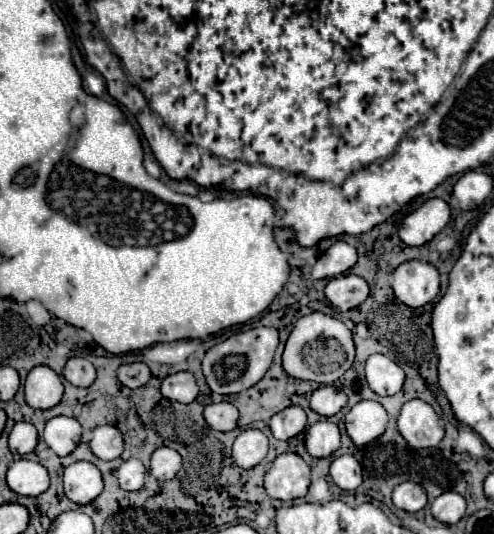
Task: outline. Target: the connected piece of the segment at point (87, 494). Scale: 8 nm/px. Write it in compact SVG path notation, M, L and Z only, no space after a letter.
M76 461L64 471L64 493L70 501L86 505L102 493L102 473L88 461Z

